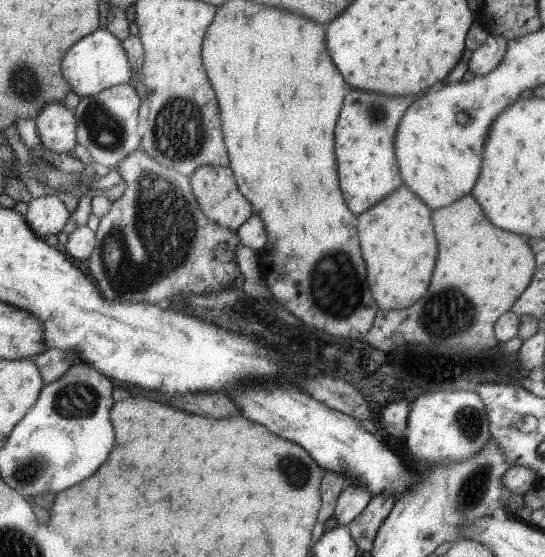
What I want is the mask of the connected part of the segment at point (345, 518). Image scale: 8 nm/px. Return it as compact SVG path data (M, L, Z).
M348 484L339 494L333 509L338 526L346 526L366 507L371 493L364 486Z

